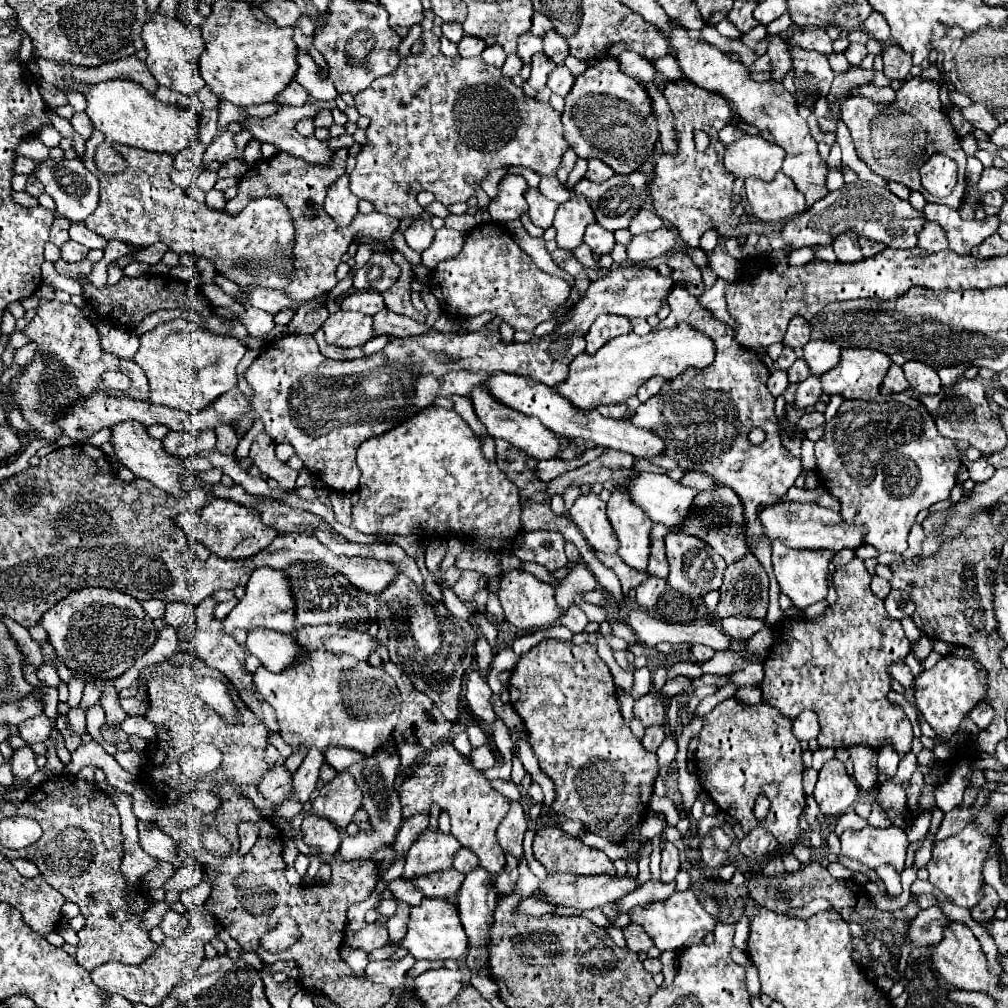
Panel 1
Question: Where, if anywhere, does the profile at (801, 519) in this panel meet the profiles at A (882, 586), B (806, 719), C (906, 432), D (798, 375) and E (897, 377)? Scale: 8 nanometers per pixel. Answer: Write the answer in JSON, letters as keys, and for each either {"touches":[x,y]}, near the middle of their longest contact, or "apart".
{"A":"apart","B":"apart","C":{"touches":[854,524]},"D":"apart","E":"apart"}

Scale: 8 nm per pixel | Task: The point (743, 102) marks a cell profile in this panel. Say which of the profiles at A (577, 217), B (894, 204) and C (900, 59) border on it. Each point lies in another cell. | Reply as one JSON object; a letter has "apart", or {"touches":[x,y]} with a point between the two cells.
{"A":"apart","B":{"touches":[818,200]},"C":"apart"}

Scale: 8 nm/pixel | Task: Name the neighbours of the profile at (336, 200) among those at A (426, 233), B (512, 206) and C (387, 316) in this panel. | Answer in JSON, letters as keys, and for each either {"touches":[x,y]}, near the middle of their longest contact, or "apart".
{"A":"apart","B":"apart","C":"apart"}

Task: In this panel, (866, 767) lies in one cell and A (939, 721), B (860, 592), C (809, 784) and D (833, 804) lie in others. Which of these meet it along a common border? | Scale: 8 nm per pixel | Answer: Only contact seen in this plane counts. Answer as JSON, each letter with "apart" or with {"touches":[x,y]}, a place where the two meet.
{"A":"apart","B":{"touches":[863,744]},"C":"apart","D":{"touches":[856,784]}}

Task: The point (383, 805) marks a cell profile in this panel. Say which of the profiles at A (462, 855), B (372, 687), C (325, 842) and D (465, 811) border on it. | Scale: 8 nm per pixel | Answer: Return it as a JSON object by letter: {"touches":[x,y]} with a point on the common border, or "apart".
{"A":"apart","B":{"touches":[353,749]},"C":{"touches":[340,844]},"D":{"touches":[400,803]}}

